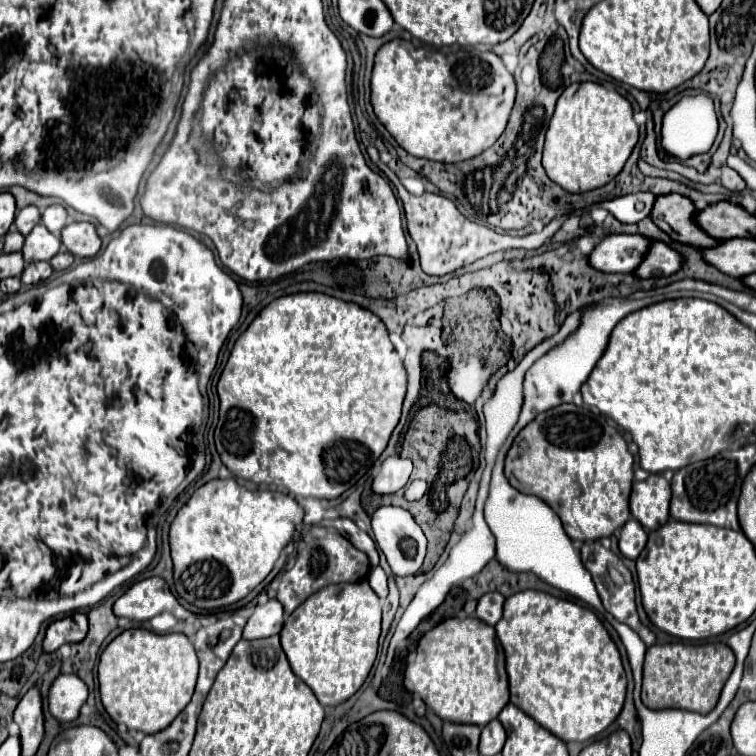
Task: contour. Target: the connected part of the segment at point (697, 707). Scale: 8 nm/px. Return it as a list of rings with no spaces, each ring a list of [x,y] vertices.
[[[705,642],[705,644],[653,644],[647,648],[643,664],[643,688],[641,700],[647,708],[681,708],[707,714],[719,698],[723,684],[727,682],[735,666],[735,654],[727,644]]]

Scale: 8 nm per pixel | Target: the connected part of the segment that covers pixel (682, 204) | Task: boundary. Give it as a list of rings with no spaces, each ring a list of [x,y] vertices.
[[[667,194],[657,196],[651,218],[677,242],[691,244],[695,248],[715,248],[721,244],[721,240],[707,236],[707,232],[697,222],[697,212],[699,210],[689,198],[681,194]]]

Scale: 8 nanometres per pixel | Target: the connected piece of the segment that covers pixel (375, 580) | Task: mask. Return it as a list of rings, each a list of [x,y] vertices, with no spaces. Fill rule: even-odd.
[[[381,566],[373,568],[369,574],[369,586],[373,588],[373,592],[383,600],[387,596],[387,574],[383,572]]]

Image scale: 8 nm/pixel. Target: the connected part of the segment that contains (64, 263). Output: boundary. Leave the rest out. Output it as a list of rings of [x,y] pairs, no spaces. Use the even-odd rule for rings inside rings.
[[[63,250],[63,252],[59,252],[53,260],[51,260],[51,266],[53,266],[53,270],[67,270],[71,264],[73,264],[73,254],[71,252],[67,252],[67,250]]]

